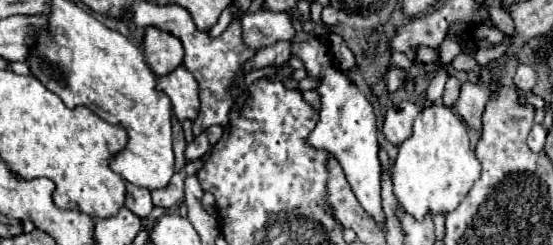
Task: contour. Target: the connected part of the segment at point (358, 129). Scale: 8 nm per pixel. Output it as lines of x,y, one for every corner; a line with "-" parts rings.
291,17
291,23
295,27
295,37
291,39
291,55
301,59
307,71
307,77
317,79
317,93
321,97
321,109
319,109
319,121
315,129
307,137
309,147
323,147
325,151
333,153
335,159
341,163
345,177
357,195
363,209
379,223
385,225
385,215
381,209
381,165
379,165
379,143
377,143
377,129
375,129
375,115
371,103
365,99
365,95
351,83
345,71
341,71
331,55
329,45
325,37
313,37
303,31
301,21
297,17

